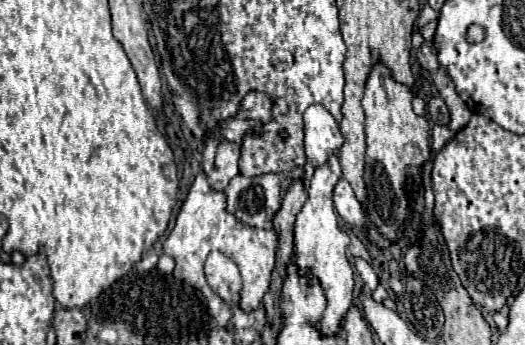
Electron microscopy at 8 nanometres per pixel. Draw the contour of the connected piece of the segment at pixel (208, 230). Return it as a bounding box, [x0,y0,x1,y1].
[164,171,278,329]

